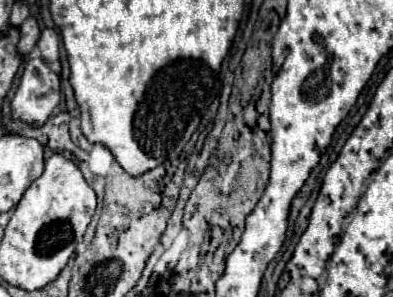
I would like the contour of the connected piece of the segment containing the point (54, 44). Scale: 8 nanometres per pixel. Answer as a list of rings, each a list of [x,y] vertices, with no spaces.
[[[52,28],[42,30],[38,48],[40,48],[40,56],[44,62],[48,62],[48,64],[56,62],[58,60],[58,34]]]

